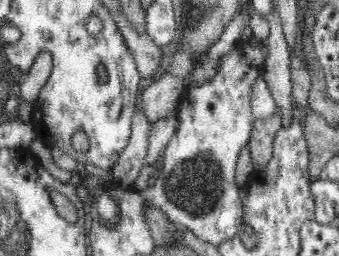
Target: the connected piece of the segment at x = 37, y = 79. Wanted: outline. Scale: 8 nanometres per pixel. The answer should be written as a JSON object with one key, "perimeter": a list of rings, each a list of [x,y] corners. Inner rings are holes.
{"perimeter":[[[47,51],[38,53],[35,61],[21,80],[22,100],[34,103],[38,99],[39,92],[48,82],[53,69],[53,56]]]}

